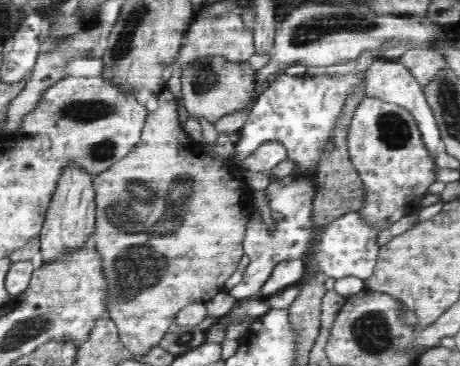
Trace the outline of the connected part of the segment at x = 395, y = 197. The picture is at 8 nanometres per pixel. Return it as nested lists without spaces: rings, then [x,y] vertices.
[[[367,96],[359,103],[346,138],[351,162],[367,193],[358,213],[382,231],[418,210],[419,202],[428,194],[427,188],[436,181],[437,166],[425,148],[416,120],[407,109],[374,96]]]

